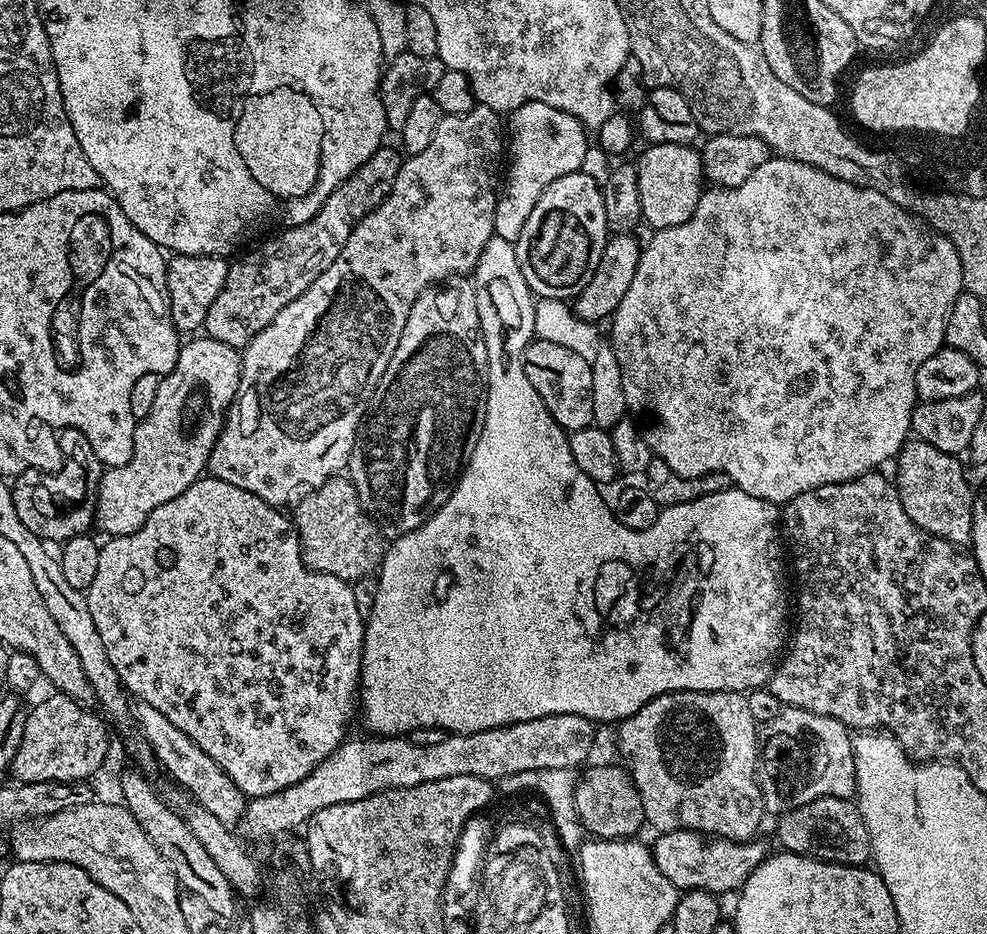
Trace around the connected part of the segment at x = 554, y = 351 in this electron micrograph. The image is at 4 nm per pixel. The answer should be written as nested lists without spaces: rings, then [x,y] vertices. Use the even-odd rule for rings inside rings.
[[[537,338],[524,349],[523,357],[526,378],[530,378],[530,386],[538,390],[542,402],[546,402],[550,414],[562,425],[564,431],[571,434],[583,428],[593,427],[594,381],[590,378],[592,362],[556,342]]]

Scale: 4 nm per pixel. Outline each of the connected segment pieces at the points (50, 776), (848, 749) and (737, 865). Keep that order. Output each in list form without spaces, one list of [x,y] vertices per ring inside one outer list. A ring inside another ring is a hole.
[[[63,694],[48,696],[36,709],[29,711],[25,718],[25,732],[10,767],[11,774],[19,783],[34,783],[44,780],[56,781],[66,785],[75,785],[75,780],[84,780],[92,776],[104,764],[108,756],[108,728],[81,701],[73,700]]]
[[[781,707],[778,715],[763,725],[756,757],[756,781],[762,794],[765,813],[783,814],[795,805],[814,802],[814,798],[819,796],[852,800],[856,794],[853,739],[849,728],[834,718],[801,708]]]
[[[679,828],[673,832],[661,832],[655,837],[656,841],[651,841],[650,847],[652,857],[670,878],[670,882],[675,888],[681,890],[691,890],[701,888],[704,892],[721,894],[720,892],[732,892],[744,887],[754,869],[766,859],[764,844],[760,838],[751,840],[722,840],[712,838],[699,833],[691,832],[685,828]]]

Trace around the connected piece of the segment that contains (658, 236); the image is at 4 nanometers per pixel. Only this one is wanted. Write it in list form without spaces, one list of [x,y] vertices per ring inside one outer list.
[[[776,156],[762,162],[762,166],[758,166],[758,170],[754,170],[754,174],[750,174],[750,178],[746,178],[746,182],[742,182],[742,186],[737,188],[712,186],[709,189],[709,192],[708,189],[701,191],[698,206],[689,220],[678,226],[661,228],[651,233],[652,241],[643,245],[638,270],[634,270],[634,279],[630,282],[630,290],[626,290],[626,295],[623,296],[618,310],[610,320],[610,325],[612,324],[610,344],[615,348],[619,365],[622,366],[622,382],[628,399],[632,402],[648,400],[649,406],[652,407],[652,429],[647,429],[646,439],[652,448],[653,457],[666,462],[666,466],[670,466],[670,470],[674,470],[674,474],[678,474],[682,478],[698,478],[711,472],[721,472],[729,476],[733,485],[742,489],[746,494],[750,494],[754,498],[762,498],[769,504],[777,506],[783,506],[798,494],[812,492],[824,484],[841,484],[854,479],[855,476],[862,476],[865,472],[879,469],[884,466],[880,464],[886,463],[888,459],[889,463],[900,455],[900,450],[904,447],[912,431],[912,411],[916,409],[918,403],[916,394],[918,366],[922,366],[922,362],[926,362],[926,358],[930,358],[930,354],[945,347],[944,331],[948,315],[956,299],[961,292],[965,291],[962,278],[962,258],[958,258],[958,250],[954,246],[954,242],[950,242],[939,232],[929,230],[913,213],[898,207],[890,198],[886,198],[886,194],[873,188],[859,188],[857,184],[842,182],[842,178],[834,178],[820,168],[810,166],[806,162],[788,160],[784,156]]]

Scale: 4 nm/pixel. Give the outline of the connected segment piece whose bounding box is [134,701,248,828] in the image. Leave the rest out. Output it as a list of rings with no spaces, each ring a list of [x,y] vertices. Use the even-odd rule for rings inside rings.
[[[141,701],[134,708],[137,725],[141,726],[143,739],[153,751],[153,757],[168,770],[169,774],[193,796],[193,801],[200,804],[224,825],[234,828],[241,823],[247,811],[247,797],[238,790],[237,784],[229,775],[188,734],[174,726],[161,711]]]

